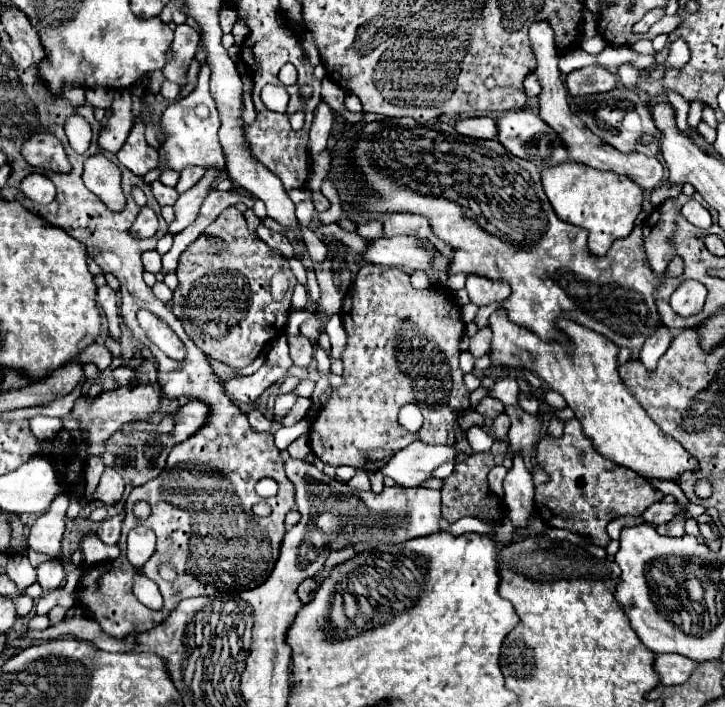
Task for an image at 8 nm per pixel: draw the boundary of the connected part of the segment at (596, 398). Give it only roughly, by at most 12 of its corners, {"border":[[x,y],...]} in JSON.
{"border":[[492,313],[492,367],[526,367],[600,455],[676,481],[696,459],[622,385],[612,341],[540,341]]}

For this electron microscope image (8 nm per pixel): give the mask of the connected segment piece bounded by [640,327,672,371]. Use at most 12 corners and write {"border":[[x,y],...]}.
{"border":[[664,329],[644,343],[640,361],[648,371],[658,367],[666,353],[672,331]]}

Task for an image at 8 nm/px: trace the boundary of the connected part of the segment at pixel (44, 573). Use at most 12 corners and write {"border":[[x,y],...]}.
{"border":[[56,561],[38,565],[38,583],[44,593],[62,587],[66,579]]}

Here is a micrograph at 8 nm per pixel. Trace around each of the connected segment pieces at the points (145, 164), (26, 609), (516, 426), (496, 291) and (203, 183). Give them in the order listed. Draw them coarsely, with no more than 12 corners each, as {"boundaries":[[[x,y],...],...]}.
{"boundaries":[[[136,117],[118,161],[136,175],[158,165],[158,151],[146,143]],[[20,595],[14,601],[18,615],[28,615],[34,607],[34,599]],[[508,405],[510,455],[522,455],[534,469],[534,443],[540,439],[542,421],[516,405]],[[468,275],[466,291],[476,305],[504,303],[510,287]],[[206,169],[194,187],[180,193],[170,233],[184,231],[198,217],[202,201],[222,169]]]}

